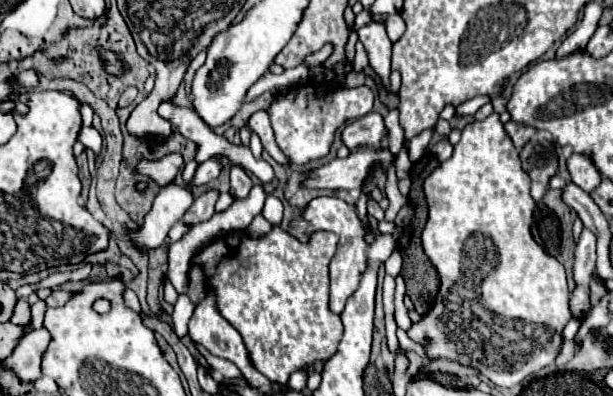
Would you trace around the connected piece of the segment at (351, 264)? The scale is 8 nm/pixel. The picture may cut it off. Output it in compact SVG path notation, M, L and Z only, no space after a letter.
M317 197L313 199L305 213L301 215L299 221L295 221L287 231L291 235L295 235L297 239L301 241L307 241L307 235L313 233L313 231L333 231L335 235L339 235L339 243L337 243L337 253L333 255L331 259L331 265L329 265L329 271L331 271L331 299L329 299L329 309L337 315L341 315L343 307L345 307L345 301L355 293L359 281L361 281L361 275L371 259L371 263L383 263L391 257L391 253L397 249L397 239L393 235L383 235L383 237L377 237L375 243L367 245L363 241L363 235L365 235L365 229L355 213L355 209L351 205L347 205L345 201L337 199L337 197Z

